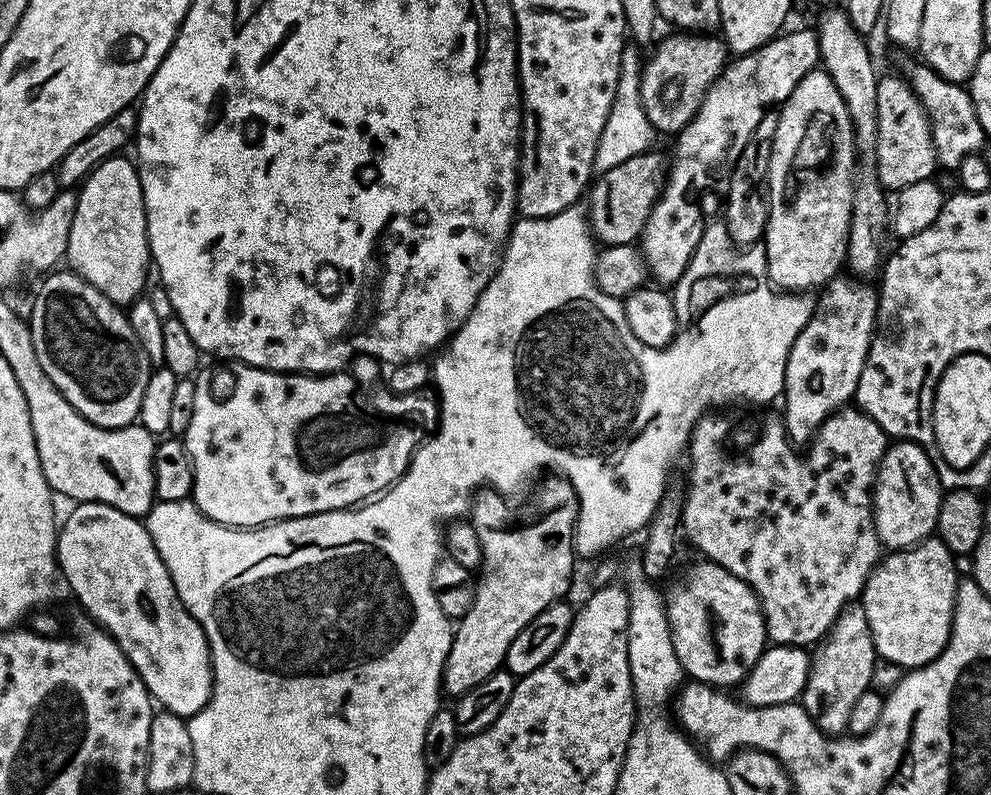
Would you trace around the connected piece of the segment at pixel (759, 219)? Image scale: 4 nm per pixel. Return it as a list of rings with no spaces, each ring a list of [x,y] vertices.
[[[768,111],[758,122],[752,140],[742,150],[742,154],[733,163],[730,175],[727,177],[728,205],[724,208],[722,223],[730,234],[730,238],[737,246],[751,246],[761,243],[768,221],[768,171],[770,170],[770,154],[774,134],[778,126],[778,115],[775,111]]]

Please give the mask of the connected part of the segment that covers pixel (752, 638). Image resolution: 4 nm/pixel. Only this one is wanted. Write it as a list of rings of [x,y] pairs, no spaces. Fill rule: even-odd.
[[[707,558],[697,559],[697,564],[692,564],[672,585],[669,586],[668,592],[666,588],[666,607],[668,609],[668,625],[670,626],[670,634],[674,642],[674,654],[678,654],[678,662],[684,667],[685,673],[693,681],[702,684],[711,684],[717,690],[731,689],[731,684],[739,685],[744,677],[748,675],[749,670],[756,665],[758,658],[765,650],[769,643],[768,631],[764,625],[764,615],[760,609],[760,599],[754,594],[754,590],[746,582],[742,582],[742,578],[738,578],[734,574],[730,574],[730,570],[726,570],[721,564],[713,564]]]

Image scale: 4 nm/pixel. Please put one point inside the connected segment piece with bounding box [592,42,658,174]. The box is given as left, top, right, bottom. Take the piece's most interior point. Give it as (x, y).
(628, 132)

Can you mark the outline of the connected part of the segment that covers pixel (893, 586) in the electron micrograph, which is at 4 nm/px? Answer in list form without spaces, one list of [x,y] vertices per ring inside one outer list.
[[[929,538],[912,548],[889,551],[872,569],[862,603],[879,659],[911,670],[942,654],[956,605],[956,563],[957,557],[940,539]]]

